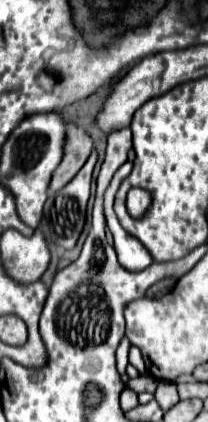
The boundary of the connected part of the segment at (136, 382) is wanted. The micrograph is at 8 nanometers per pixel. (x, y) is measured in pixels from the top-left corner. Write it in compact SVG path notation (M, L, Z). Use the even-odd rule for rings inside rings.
M138 376L138 378L134 378L134 380L128 382L128 388L136 390L138 394L140 394L140 392L152 392L152 394L154 394L156 384L158 384L158 382L156 382L152 376Z

